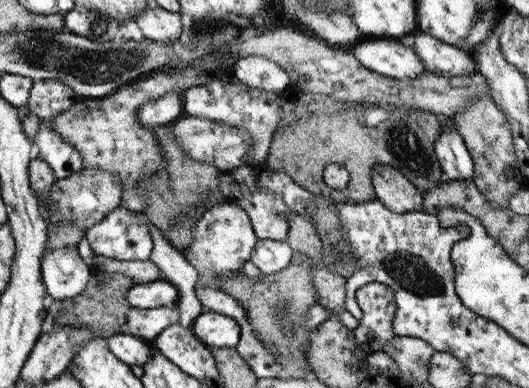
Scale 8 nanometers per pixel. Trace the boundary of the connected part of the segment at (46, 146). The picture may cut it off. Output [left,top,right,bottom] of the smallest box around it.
[34,119,83,180]

